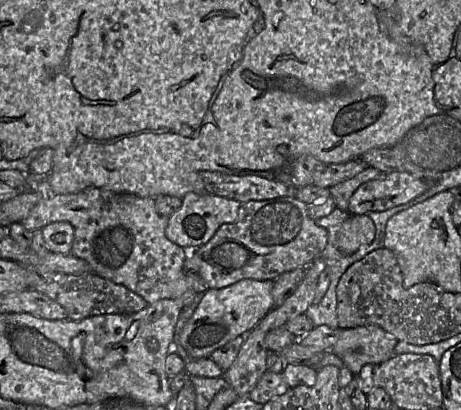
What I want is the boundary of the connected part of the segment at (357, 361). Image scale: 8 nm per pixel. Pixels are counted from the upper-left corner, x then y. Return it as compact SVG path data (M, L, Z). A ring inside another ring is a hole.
M364 325L343 330L332 352L337 355L353 374L358 375L365 365L380 364L396 355L395 347L399 340L376 325Z

